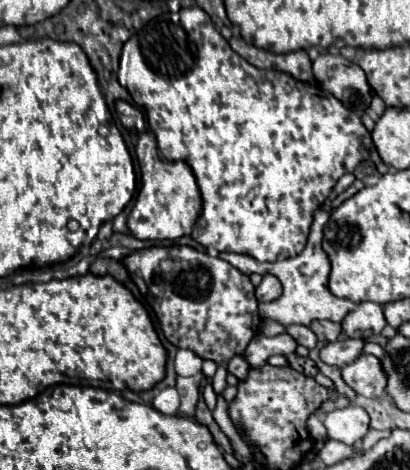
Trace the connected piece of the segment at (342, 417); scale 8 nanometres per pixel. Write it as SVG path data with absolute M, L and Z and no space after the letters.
M348 406L342 410L328 412L324 416L324 426L332 440L340 440L344 444L354 444L368 434L370 416L360 406Z

